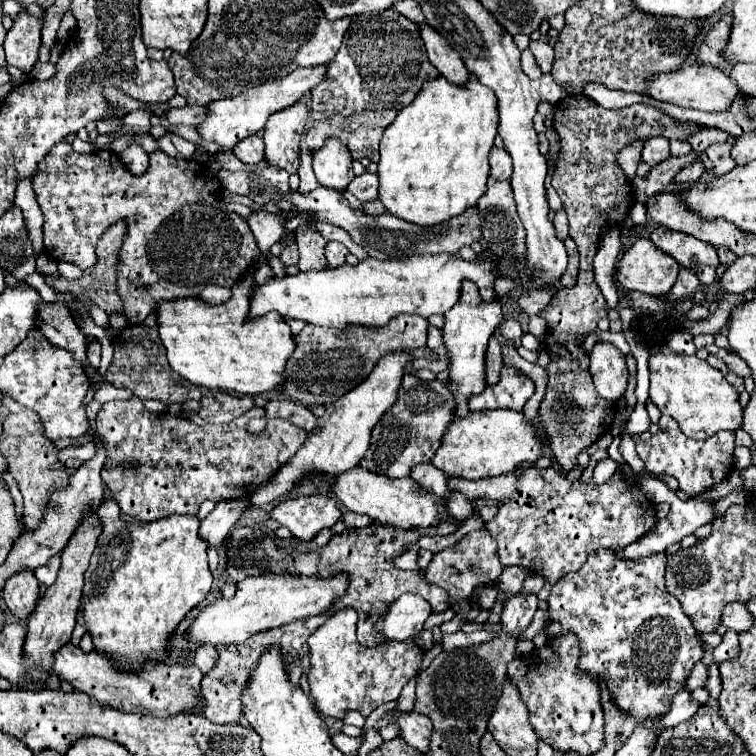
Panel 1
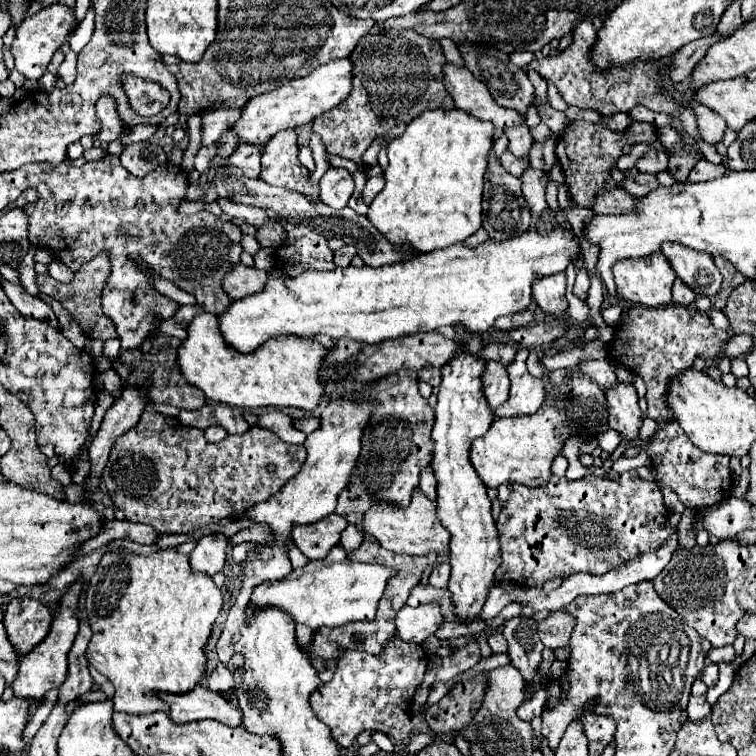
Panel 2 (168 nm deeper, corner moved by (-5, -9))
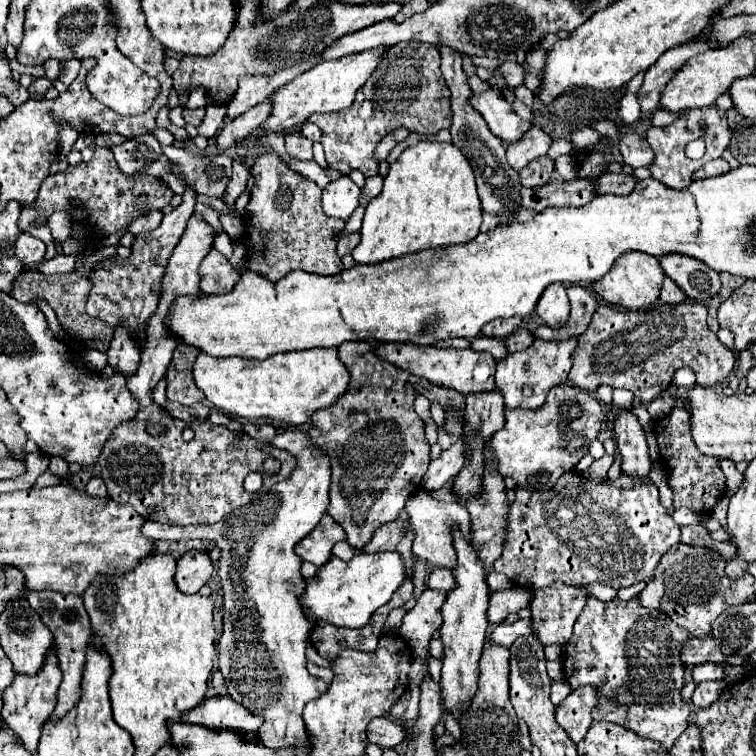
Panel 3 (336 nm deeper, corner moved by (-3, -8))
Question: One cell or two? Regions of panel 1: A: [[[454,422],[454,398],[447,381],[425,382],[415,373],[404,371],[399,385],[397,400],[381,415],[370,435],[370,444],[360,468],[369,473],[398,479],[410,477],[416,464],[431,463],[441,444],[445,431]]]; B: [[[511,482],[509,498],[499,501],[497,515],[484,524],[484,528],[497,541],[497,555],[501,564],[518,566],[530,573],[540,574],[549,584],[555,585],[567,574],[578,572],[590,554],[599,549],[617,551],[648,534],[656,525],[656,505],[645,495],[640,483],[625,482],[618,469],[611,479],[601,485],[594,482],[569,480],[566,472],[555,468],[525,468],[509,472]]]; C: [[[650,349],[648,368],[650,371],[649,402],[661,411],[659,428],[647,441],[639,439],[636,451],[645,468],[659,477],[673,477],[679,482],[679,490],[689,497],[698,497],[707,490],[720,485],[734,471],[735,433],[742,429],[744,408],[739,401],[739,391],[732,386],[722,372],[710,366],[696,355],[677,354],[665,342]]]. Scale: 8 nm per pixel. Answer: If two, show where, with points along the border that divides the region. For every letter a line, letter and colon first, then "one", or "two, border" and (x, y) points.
A: one
B: one
C: two, border (662, 415), (672, 417), (678, 427), (694, 439), (704, 439), (721, 430), (734, 433)

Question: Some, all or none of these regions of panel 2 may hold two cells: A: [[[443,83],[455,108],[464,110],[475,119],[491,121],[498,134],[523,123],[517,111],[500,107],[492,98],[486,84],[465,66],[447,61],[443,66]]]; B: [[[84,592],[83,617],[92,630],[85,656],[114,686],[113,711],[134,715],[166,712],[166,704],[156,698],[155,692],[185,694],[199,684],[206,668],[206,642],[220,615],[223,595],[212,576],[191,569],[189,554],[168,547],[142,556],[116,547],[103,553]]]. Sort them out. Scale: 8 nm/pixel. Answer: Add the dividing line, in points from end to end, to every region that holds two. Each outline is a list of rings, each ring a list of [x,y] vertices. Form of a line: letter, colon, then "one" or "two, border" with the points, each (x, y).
A: one
B: one

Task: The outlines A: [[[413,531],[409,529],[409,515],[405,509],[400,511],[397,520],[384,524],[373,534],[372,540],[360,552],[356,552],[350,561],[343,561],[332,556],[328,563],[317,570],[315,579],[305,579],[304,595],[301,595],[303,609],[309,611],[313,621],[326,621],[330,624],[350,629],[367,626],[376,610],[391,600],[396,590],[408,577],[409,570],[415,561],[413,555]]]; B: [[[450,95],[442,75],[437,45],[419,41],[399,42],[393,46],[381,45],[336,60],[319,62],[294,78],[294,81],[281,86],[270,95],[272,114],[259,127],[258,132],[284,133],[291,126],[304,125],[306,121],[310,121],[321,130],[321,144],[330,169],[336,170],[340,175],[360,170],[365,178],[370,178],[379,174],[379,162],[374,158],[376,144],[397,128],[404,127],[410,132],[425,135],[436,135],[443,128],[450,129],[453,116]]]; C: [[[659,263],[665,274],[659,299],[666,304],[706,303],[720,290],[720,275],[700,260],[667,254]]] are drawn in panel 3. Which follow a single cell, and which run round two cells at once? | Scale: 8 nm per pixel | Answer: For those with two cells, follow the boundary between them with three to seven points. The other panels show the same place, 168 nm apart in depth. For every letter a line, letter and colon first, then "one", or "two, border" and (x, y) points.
A: two, border (360, 552), (396, 550), (404, 565), (408, 568)
B: two, border (389, 46), (376, 69), (356, 92), (348, 107), (338, 111), (316, 112), (309, 120)
C: two, border (665, 277), (668, 277), (688, 300)

